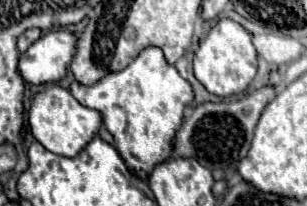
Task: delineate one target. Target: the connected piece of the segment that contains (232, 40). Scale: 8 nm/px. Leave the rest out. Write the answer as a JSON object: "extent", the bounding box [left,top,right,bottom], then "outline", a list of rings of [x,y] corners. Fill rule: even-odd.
{"extent":[193,19,257,97],"outline":[[[219,19],[195,51],[193,73],[213,95],[229,97],[243,93],[257,73],[257,51],[251,43],[251,33],[233,19]]]}

